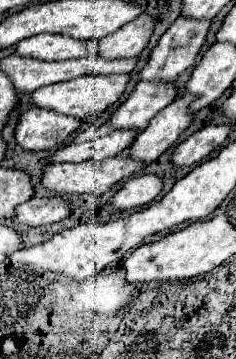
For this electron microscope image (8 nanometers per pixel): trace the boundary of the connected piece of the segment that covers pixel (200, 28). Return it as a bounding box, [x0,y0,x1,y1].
[140,17,212,81]

